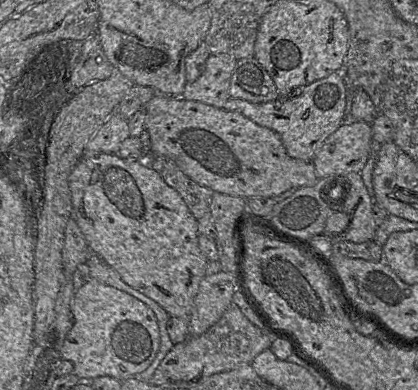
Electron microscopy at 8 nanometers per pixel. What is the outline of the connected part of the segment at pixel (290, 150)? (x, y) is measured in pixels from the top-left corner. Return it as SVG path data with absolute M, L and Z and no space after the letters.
M341 71L315 80L288 97L264 103L251 103L243 99L229 98L223 109L242 114L259 126L276 132L287 154L295 159L313 161L322 143L346 118L346 105L349 92L347 80Z

